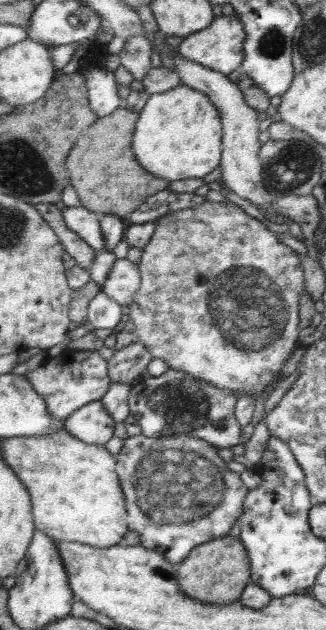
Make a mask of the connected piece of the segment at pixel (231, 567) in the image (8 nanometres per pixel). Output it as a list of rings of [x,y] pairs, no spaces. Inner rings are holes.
[[[224,536],[192,548],[177,568],[177,584],[188,596],[218,605],[238,602],[243,589],[250,583],[250,564],[246,548],[238,539]]]

